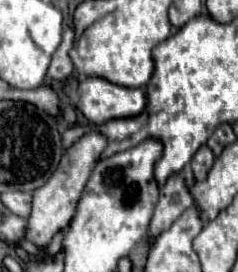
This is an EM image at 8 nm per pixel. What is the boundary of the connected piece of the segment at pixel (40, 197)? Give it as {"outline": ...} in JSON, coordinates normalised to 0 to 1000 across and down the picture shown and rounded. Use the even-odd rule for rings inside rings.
{"outline":[[[366,482],[332,518],[315,518],[273,563],[265,585],[248,599],[248,614],[231,621],[214,665],[197,665],[197,680],[164,688],[139,710],[139,776],[122,790],[122,842],[113,842],[113,886],[147,893],[147,901],[206,901],[214,871],[290,827],[298,798],[315,790],[324,746],[349,717],[349,695],[433,563],[433,548],[450,540],[450,504],[424,496],[416,482]]]}

